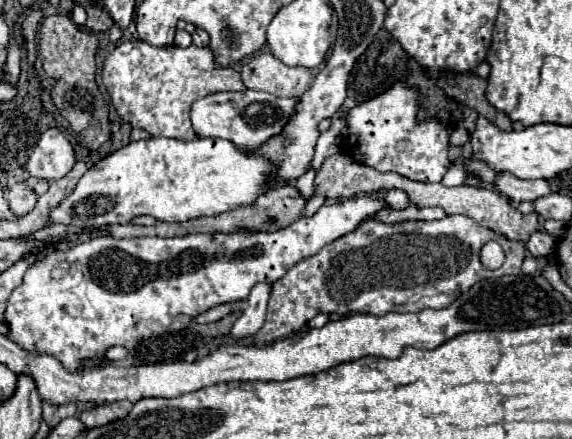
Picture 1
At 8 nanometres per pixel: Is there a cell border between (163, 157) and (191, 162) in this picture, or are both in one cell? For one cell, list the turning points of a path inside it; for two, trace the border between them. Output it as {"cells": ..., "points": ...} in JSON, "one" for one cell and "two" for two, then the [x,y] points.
{"cells":"one","points":[[177,164]]}

